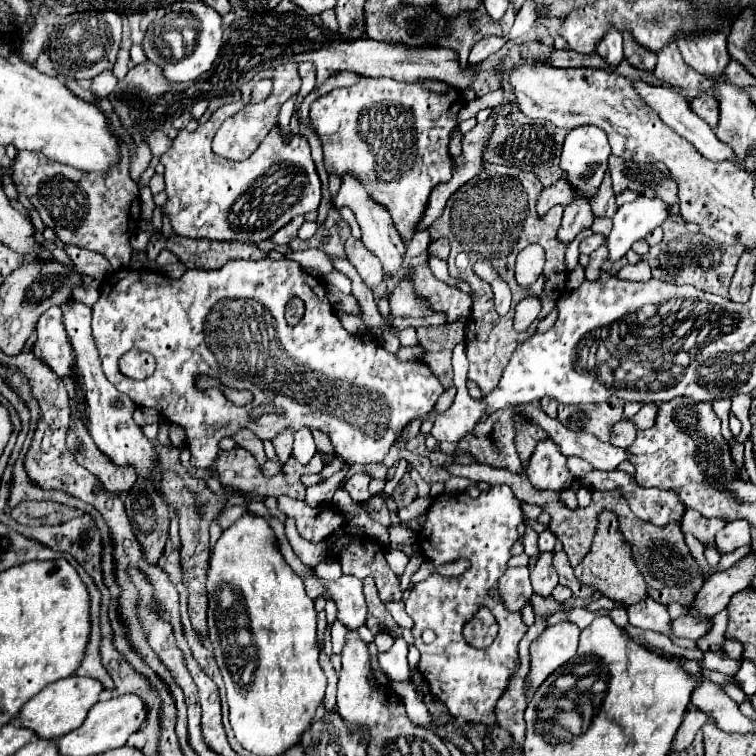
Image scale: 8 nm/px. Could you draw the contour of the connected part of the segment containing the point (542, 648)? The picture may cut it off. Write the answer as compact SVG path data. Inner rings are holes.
M570 621L546 627L530 645L530 671L524 681L532 689L538 689L550 673L566 665L576 655L578 637L580 629Z

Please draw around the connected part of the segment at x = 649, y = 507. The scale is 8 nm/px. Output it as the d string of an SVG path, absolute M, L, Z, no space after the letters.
M590 471L578 483L590 491L618 489L628 499L630 509L636 513L636 517L654 525L662 527L670 521L682 519L684 505L676 493L664 489L644 489L634 481L634 477L624 471Z

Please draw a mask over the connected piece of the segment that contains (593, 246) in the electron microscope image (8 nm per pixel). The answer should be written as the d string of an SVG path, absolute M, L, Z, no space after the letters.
M590 235L590 237L586 237L586 239L582 239L582 241L580 241L580 253L590 255L590 253L592 253L592 251L596 251L604 241L606 241L606 237L604 237L604 235Z

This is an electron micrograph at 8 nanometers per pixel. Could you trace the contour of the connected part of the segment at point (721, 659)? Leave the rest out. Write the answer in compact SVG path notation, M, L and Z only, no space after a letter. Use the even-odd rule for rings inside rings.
M707 651L704 653L704 665L709 670L734 676L738 672L741 663L732 659L730 660L725 652L714 653L712 651Z

